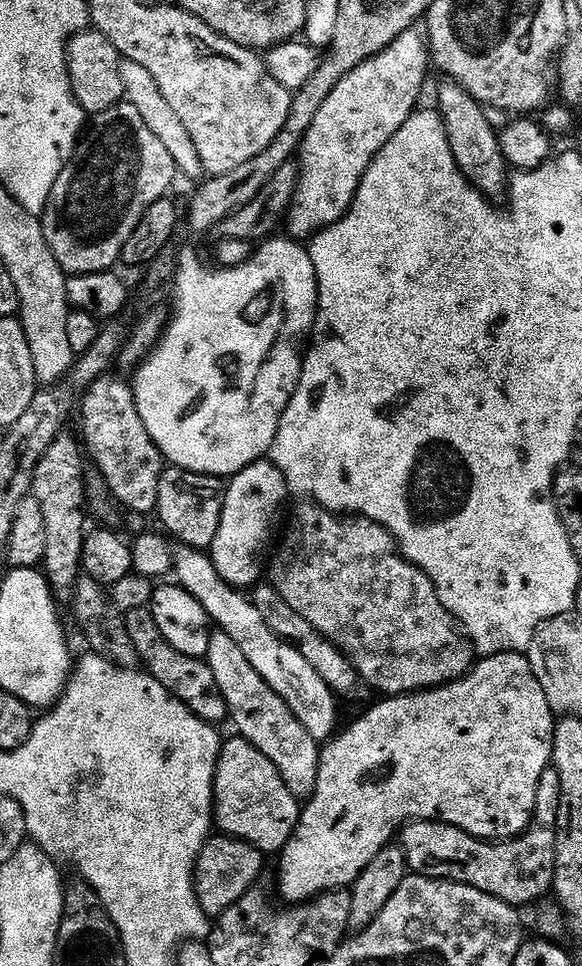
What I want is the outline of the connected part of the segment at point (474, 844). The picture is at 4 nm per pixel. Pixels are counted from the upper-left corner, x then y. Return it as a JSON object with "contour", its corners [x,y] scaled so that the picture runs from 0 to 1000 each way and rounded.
{"contour":[[[942,794],[924,810],[924,822],[918,826],[918,843],[907,858],[881,870],[847,872],[823,870],[820,865],[801,863],[778,853],[759,853],[746,849],[716,849],[703,852],[686,862],[684,870],[694,879],[694,887],[703,900],[713,906],[730,907],[741,911],[770,911],[775,915],[814,917],[814,921],[828,921],[849,930],[881,938],[914,936],[935,927],[950,922],[948,911],[955,907],[955,852],[959,851],[959,834],[962,833],[962,815],[954,795]]]}

